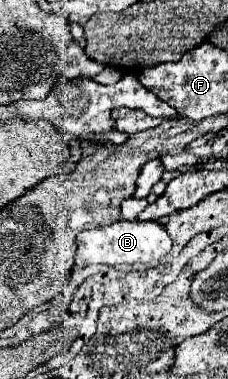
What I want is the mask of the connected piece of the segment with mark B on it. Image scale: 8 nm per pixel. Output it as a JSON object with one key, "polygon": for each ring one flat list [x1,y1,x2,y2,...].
{"polygon":[[121,220,121,222,113,222,109,226,101,226,95,230,81,232,77,246,79,246,77,252,81,252,81,248,89,246,89,258,87,258,89,262,87,264,107,264,107,266,153,264,171,250,171,238,159,222,139,222,139,220,127,222,127,220]]}

